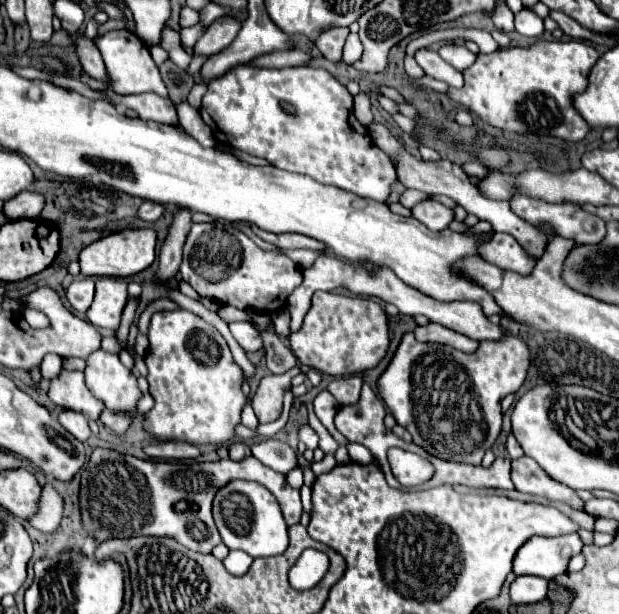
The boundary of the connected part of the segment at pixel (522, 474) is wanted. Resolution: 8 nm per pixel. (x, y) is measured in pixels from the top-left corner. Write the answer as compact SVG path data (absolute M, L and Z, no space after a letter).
M522 456L518 460L512 460L512 482L516 490L526 494L538 494L542 498L548 498L552 502L568 504L572 510L584 512L584 500L568 488L566 484L560 484L558 480L552 480L532 458Z

